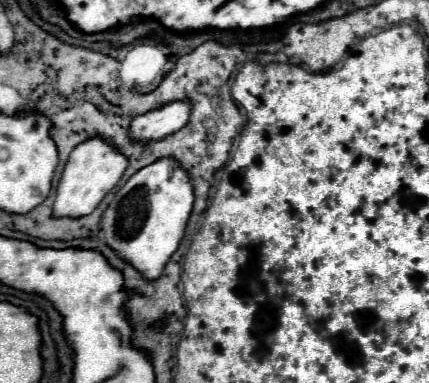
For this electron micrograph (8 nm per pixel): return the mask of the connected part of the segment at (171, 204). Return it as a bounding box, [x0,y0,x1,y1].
[100,158,194,280]

